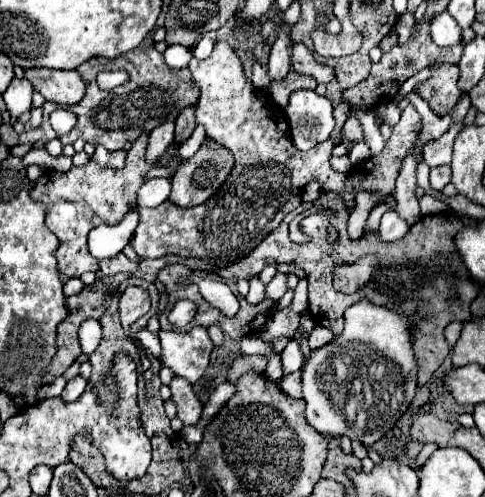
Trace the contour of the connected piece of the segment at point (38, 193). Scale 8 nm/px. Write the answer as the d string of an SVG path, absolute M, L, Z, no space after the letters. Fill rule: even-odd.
M149 133L139 135L133 149L127 153L127 161L123 169L107 169L101 167L97 161L89 159L85 165L71 167L67 173L45 171L37 181L31 183L31 191L29 191L31 199L47 207L45 225L59 239L59 249L55 257L59 263L59 271L65 273L67 277L81 277L87 271L93 273L99 271L97 259L87 249L87 233L97 225L119 223L131 209L135 209L137 191L145 183L145 175L149 173L149 169L165 167L169 159L177 153L177 143L171 143L155 163L149 163L145 159L147 143L149 143ZM115 217L119 221L115 221Z

